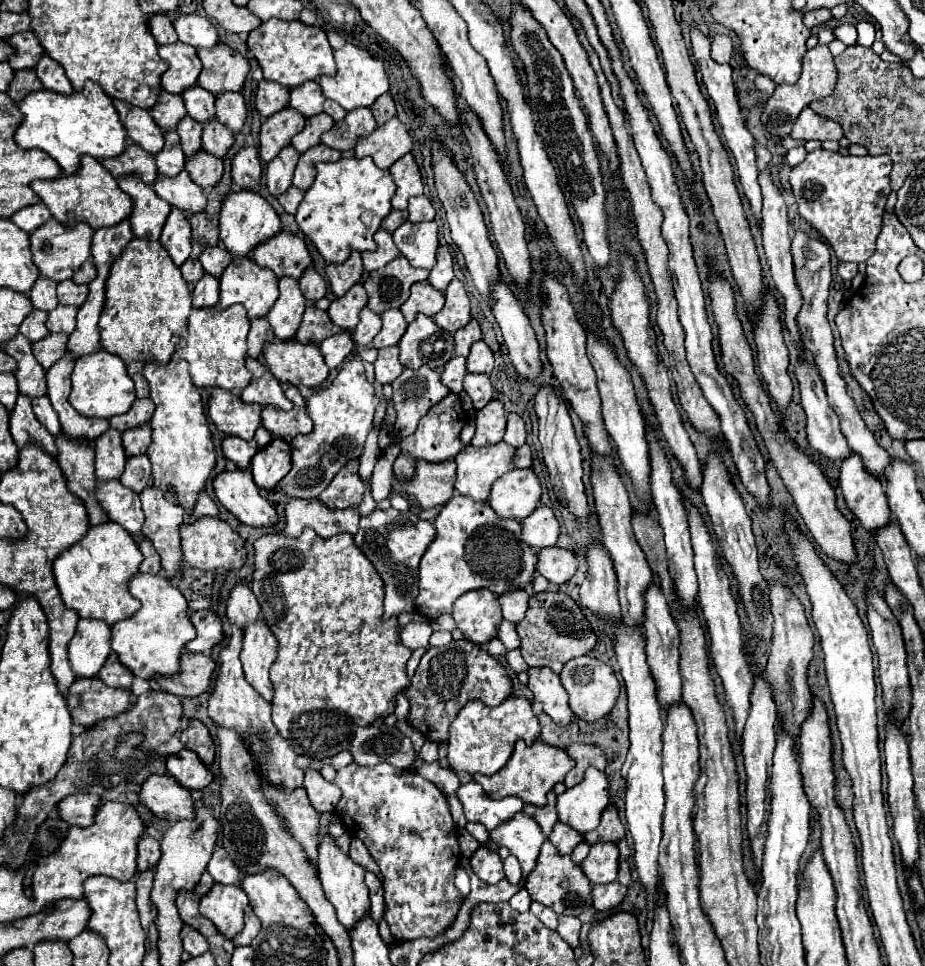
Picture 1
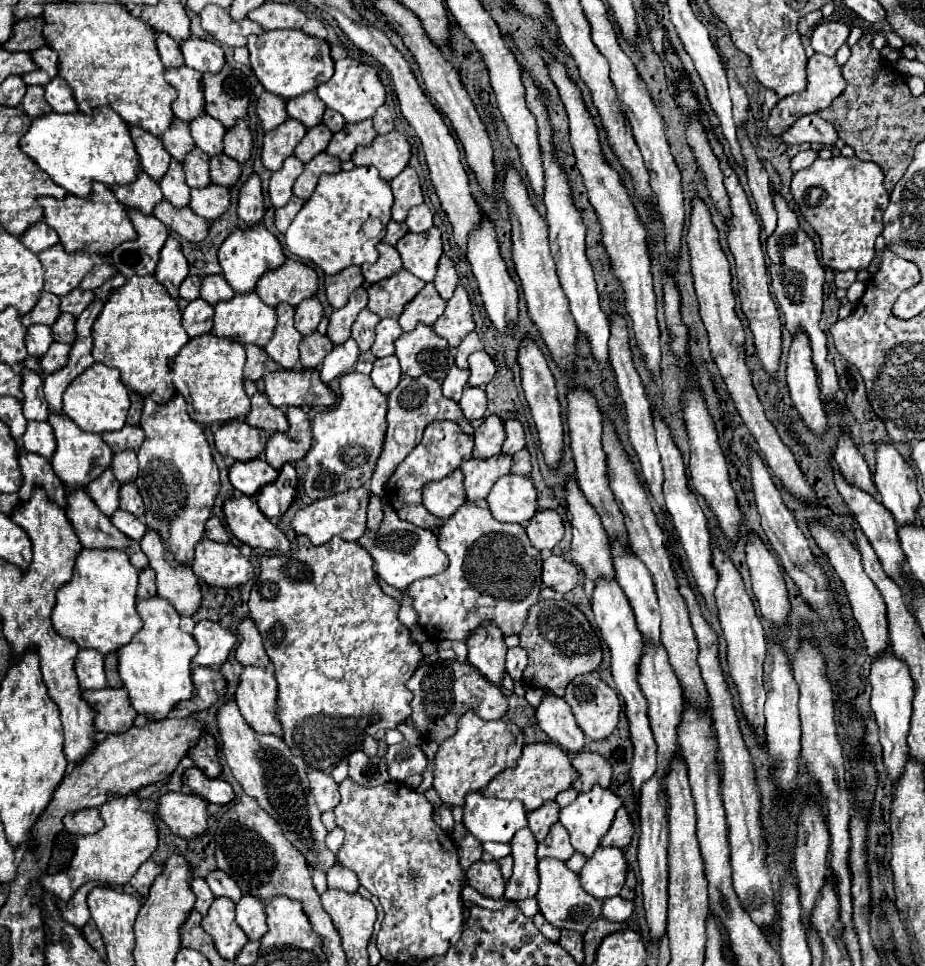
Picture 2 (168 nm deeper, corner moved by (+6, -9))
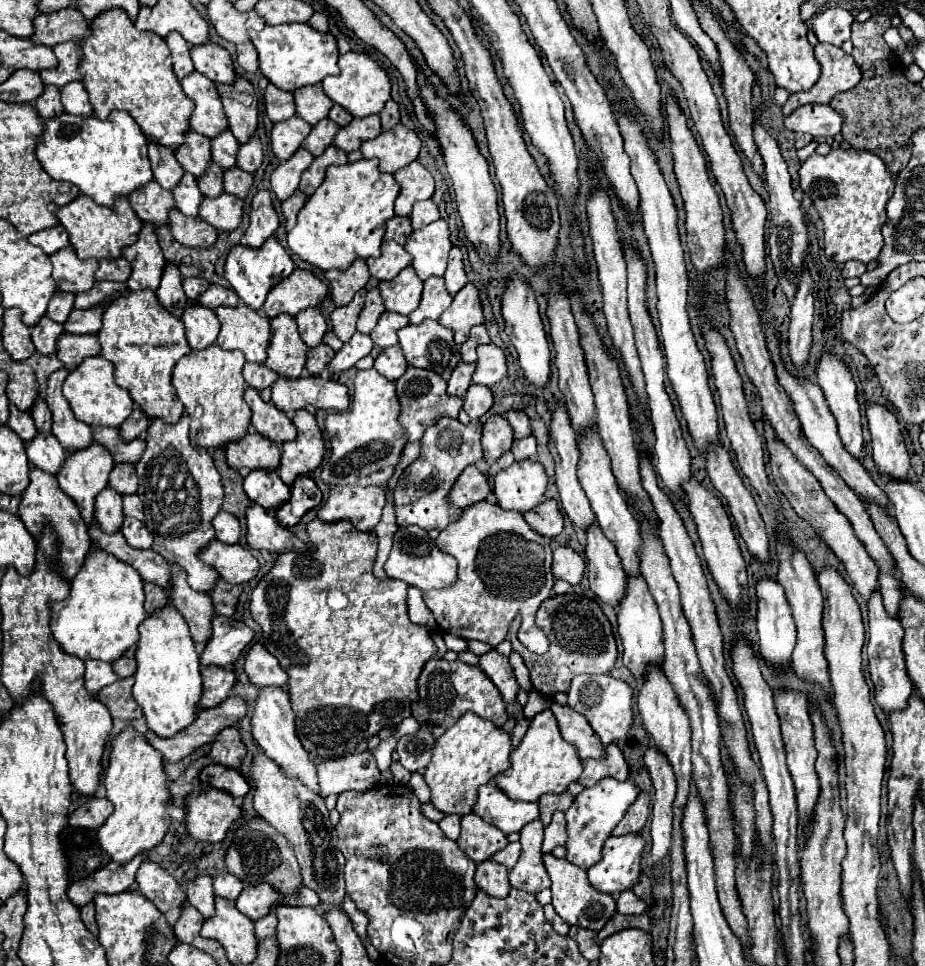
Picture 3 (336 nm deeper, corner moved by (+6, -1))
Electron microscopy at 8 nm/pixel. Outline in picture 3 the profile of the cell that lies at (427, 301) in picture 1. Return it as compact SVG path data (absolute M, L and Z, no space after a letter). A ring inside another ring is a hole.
M428 278L424 282L424 292L422 292L422 302L420 306L408 316L410 324L420 324L426 318L438 320L440 314L452 304L452 296L448 294L444 286L444 278Z

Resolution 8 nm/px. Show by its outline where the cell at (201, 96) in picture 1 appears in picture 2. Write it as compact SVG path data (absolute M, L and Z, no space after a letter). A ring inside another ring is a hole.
M200 114L190 120L190 132L198 148L202 148L208 156L222 152L222 136L224 124L210 114Z

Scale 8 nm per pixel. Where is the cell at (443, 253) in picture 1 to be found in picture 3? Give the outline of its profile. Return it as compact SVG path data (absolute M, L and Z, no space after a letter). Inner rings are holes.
M458 246L452 248L450 258L448 258L448 268L444 272L444 280L446 280L446 288L448 292L454 296L458 290L462 290L462 286L468 282L466 272L464 272L464 264L462 264L462 252Z

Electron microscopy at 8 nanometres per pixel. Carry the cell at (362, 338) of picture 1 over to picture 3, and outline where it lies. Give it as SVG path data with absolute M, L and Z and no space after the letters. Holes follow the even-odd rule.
M372 288L366 294L366 304L364 304L364 310L362 310L360 318L358 318L358 332L370 334L384 310L386 308L384 308L384 302L380 298L380 290L378 288Z

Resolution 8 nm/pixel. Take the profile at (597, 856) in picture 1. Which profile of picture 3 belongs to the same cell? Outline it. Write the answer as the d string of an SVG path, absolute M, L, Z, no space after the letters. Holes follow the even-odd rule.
M640 834L610 836L602 850L598 866L588 868L588 878L598 890L620 894L640 882L644 838Z

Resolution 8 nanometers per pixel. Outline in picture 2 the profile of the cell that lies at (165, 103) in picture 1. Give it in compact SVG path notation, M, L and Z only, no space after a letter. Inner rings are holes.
M172 118L168 130L160 136L160 140L162 140L164 148L170 152L170 156L180 162L194 148L192 136L188 134L188 122L184 122L180 118Z

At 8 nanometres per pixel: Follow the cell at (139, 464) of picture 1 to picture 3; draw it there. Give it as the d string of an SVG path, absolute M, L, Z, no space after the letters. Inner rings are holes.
M136 494L124 498L124 516L132 516L132 518L140 518L142 516L142 502Z

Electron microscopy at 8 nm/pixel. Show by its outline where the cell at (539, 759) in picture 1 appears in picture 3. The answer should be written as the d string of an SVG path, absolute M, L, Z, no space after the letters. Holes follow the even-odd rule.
M550 710L536 714L530 722L528 732L524 734L522 742L512 750L512 766L500 772L494 782L500 786L510 798L524 800L524 802L538 802L542 794L562 794L566 792L568 784L576 782L582 774L582 760L578 756L578 748L566 742L560 734L558 722Z

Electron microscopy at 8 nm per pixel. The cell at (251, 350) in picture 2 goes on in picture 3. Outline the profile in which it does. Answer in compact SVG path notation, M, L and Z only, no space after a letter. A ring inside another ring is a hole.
M252 362L244 364L242 376L244 376L246 384L258 392L264 388L270 388L278 380L278 374L272 374L272 370L268 370L266 366L256 366Z

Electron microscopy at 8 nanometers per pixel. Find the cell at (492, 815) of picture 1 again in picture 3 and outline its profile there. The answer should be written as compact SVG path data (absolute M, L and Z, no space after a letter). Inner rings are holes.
M484 784L478 790L474 814L498 826L504 834L520 832L522 826L538 818L538 802L508 798L496 784Z

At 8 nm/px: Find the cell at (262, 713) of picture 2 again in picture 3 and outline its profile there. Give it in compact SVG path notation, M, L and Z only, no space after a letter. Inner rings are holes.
M260 690L260 696L258 696L258 702L254 708L254 716L252 716L252 734L254 734L256 742L262 746L264 754L268 758L272 758L272 762L276 766L280 766L280 770L284 774L288 774L290 778L298 778L308 790L312 790L314 794L320 794L316 764L310 762L308 752L304 750L302 742L298 740L294 720L296 720L296 714L290 708L290 698L286 692L282 692L282 690Z

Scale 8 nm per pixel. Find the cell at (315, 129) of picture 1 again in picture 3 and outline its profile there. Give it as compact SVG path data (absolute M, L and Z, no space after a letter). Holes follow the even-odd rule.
M324 118L316 126L312 126L312 132L302 142L302 148L306 148L308 152L312 152L314 156L320 156L334 142L334 136L336 136L338 130L340 130L340 126L336 126L336 122Z

